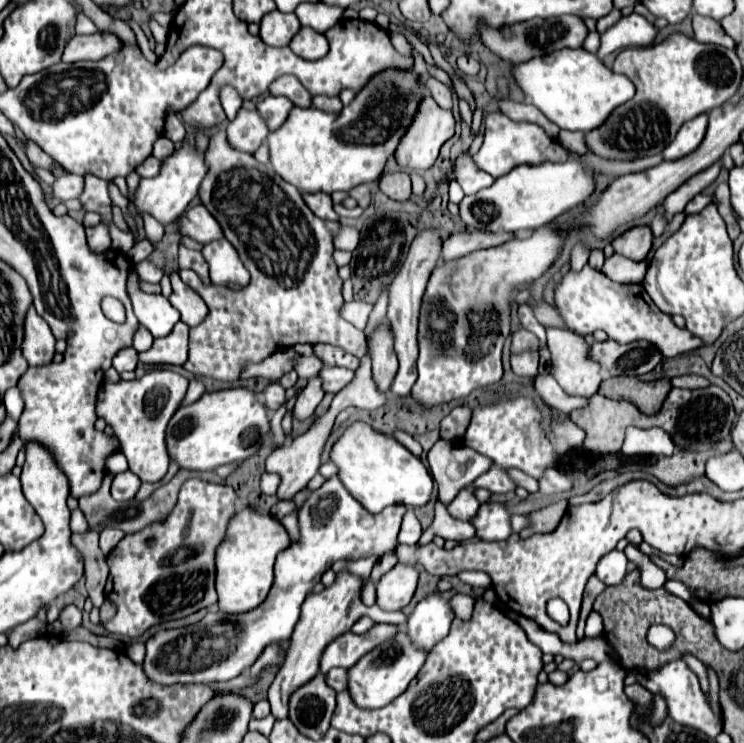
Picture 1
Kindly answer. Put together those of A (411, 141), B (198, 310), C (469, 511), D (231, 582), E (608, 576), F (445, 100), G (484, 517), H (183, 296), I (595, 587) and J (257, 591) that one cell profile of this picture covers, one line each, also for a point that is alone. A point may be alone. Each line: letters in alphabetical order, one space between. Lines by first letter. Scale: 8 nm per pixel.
A
B H
C
D J
E
F
G
I

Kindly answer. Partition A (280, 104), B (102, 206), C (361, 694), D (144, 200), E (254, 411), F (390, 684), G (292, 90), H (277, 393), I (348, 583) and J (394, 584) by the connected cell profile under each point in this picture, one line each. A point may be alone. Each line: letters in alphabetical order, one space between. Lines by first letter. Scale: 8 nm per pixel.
A
B
C F
D
E
G
H
I
J

